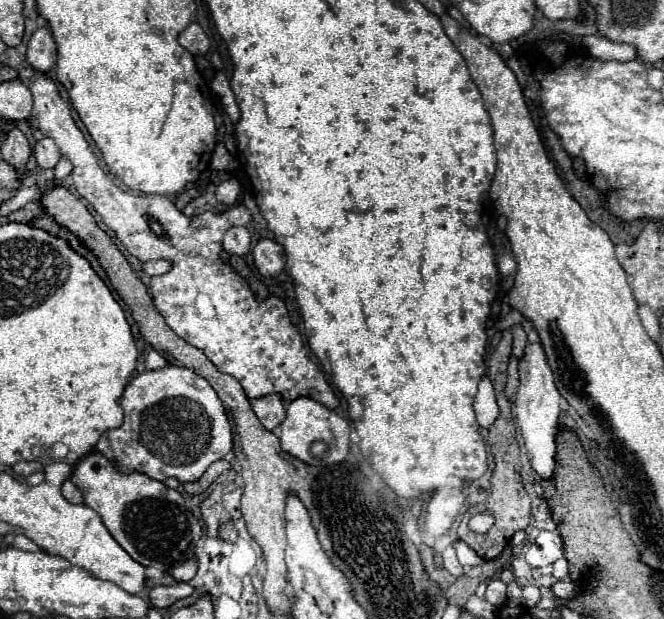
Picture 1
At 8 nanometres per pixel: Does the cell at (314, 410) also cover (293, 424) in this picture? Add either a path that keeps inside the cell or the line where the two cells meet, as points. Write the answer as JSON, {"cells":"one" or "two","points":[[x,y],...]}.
{"cells":"one","points":[[309,406]]}

